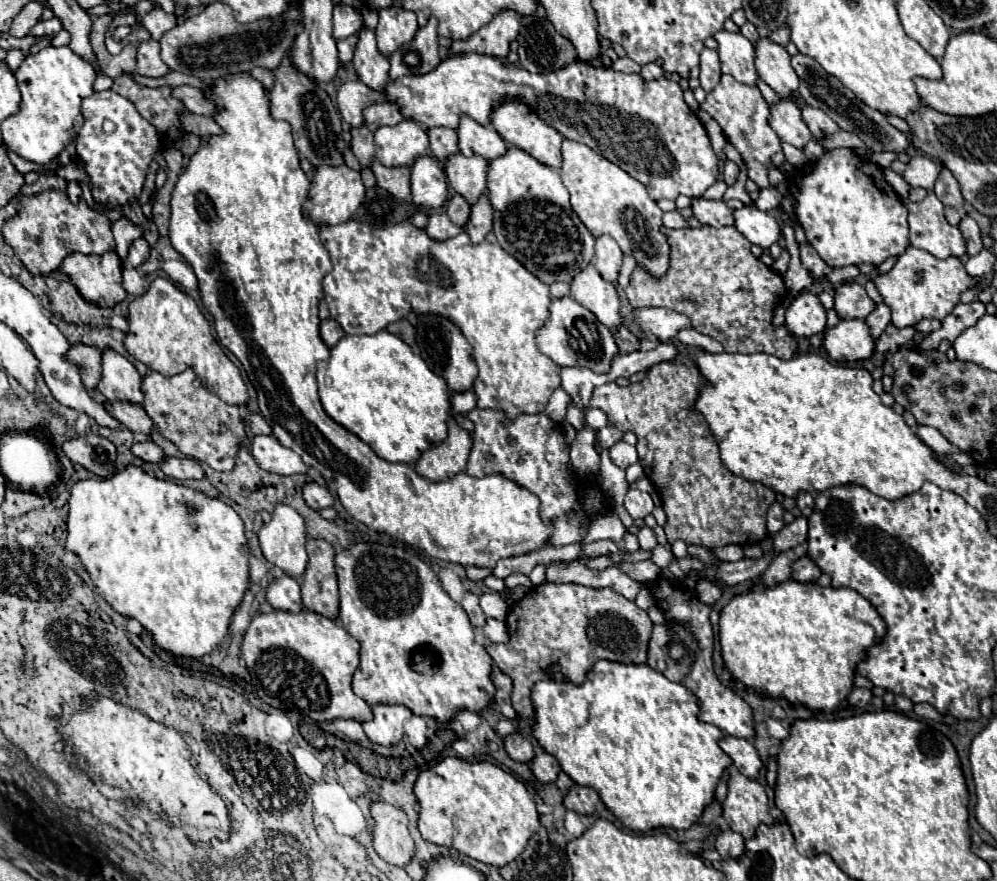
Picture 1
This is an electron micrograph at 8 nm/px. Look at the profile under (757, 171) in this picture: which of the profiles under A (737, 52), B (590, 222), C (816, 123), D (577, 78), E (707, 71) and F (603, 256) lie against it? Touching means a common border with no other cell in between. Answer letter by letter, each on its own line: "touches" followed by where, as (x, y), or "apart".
A: touches (738, 80)
B: apart
C: apart
D: touches (686, 103)
E: touches (716, 85)
F: apart

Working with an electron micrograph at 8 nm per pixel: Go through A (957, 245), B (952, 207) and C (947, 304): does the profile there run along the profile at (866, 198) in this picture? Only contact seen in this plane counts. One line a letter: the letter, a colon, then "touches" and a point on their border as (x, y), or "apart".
A: touches (908, 226)
B: apart
C: touches (904, 252)

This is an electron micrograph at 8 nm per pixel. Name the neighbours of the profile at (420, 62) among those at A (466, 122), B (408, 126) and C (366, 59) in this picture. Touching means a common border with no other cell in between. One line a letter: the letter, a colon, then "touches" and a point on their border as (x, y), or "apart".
A: apart
B: apart
C: touches (389, 68)

